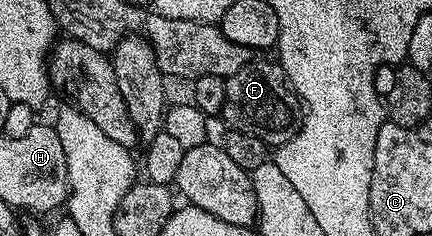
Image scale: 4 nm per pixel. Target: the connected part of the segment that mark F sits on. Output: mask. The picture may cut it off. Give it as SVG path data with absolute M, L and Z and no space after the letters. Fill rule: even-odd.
M254 60L225 79L227 100L223 104L220 117L225 119L229 130L241 130L254 134L265 142L266 147L276 148L291 141L301 130L303 107L301 99L293 92L284 70L276 61Z

